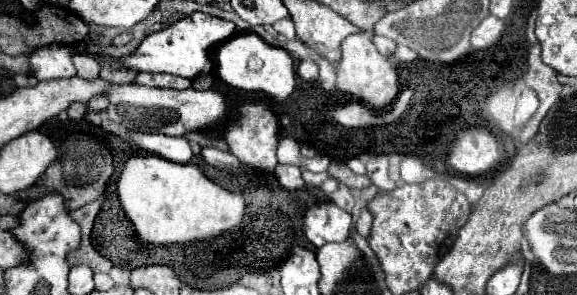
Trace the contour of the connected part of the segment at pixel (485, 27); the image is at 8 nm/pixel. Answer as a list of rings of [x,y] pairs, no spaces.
[[[487,16],[487,18],[471,32],[471,46],[473,46],[475,50],[485,50],[485,48],[493,46],[493,44],[499,40],[499,36],[501,36],[503,26],[505,26],[503,20],[495,18],[495,16]]]

